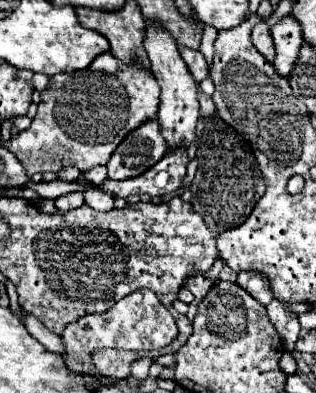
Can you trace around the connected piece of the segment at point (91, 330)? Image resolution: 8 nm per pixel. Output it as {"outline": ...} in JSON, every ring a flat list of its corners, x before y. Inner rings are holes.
{"outline":[[138,289,130,295,122,297,112,305,112,309,104,313,90,313,80,317,78,321,72,321,64,333,64,345,66,345,66,365,70,371,88,375,98,373,90,361,90,353,94,349,102,347,116,347,116,349,160,349,170,345,178,335,178,327,174,317,168,313,168,309,158,301,158,297,150,289]]}

